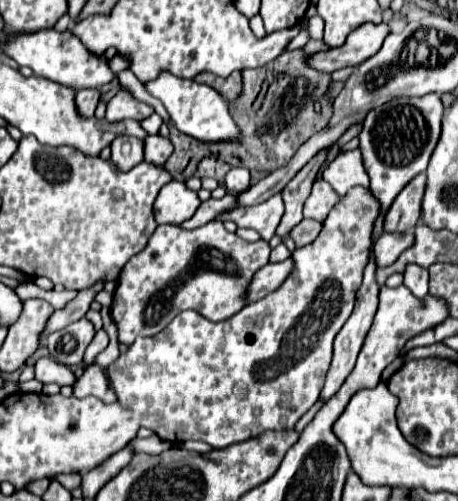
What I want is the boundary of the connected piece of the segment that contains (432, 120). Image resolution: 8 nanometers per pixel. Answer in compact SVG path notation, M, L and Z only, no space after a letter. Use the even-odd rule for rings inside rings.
M430 93L418 99L392 99L382 107L376 107L366 115L360 139L360 151L364 157L366 171L370 175L370 189L380 205L380 215L374 221L372 245L384 233L384 215L390 209L396 195L410 183L418 173L426 171L428 159L440 137L442 121L442 101L438 95Z

